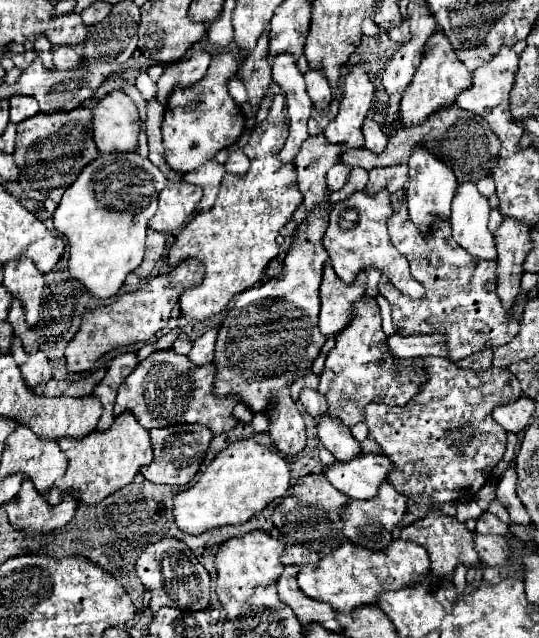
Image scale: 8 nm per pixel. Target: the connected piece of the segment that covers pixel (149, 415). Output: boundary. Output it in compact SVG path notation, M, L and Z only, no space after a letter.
M174 350L152 352L122 382L114 404L114 416L120 416L128 410L148 430L164 428L170 424L202 424L210 428L212 434L228 432L238 424L238 420L232 418L232 408L238 404L238 400L218 400L214 392L210 392L212 380L212 364L192 370L186 356L180 356Z

